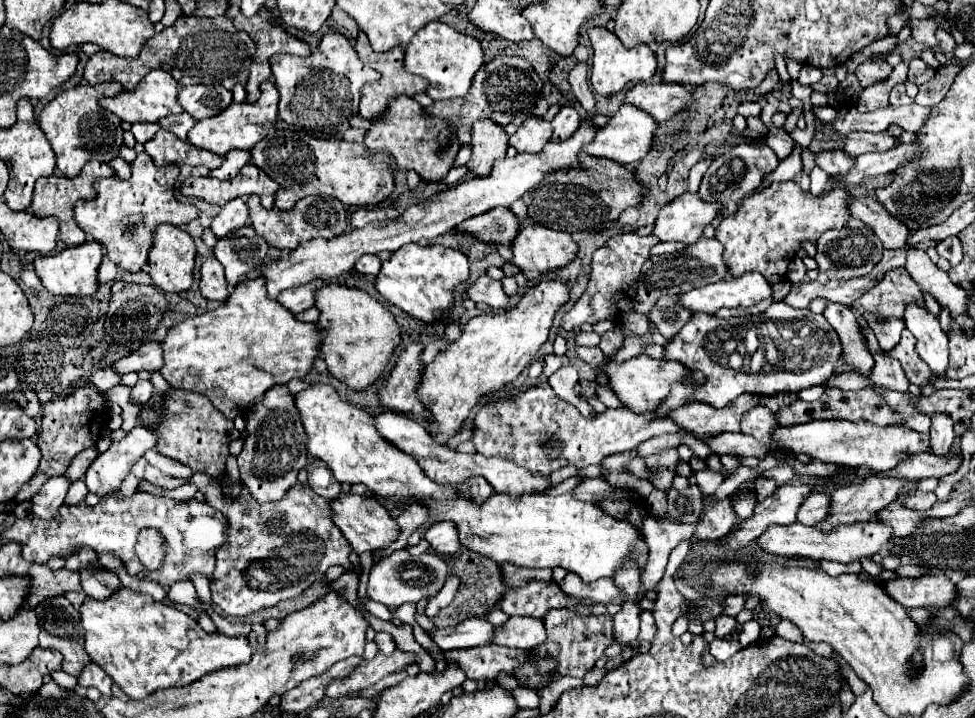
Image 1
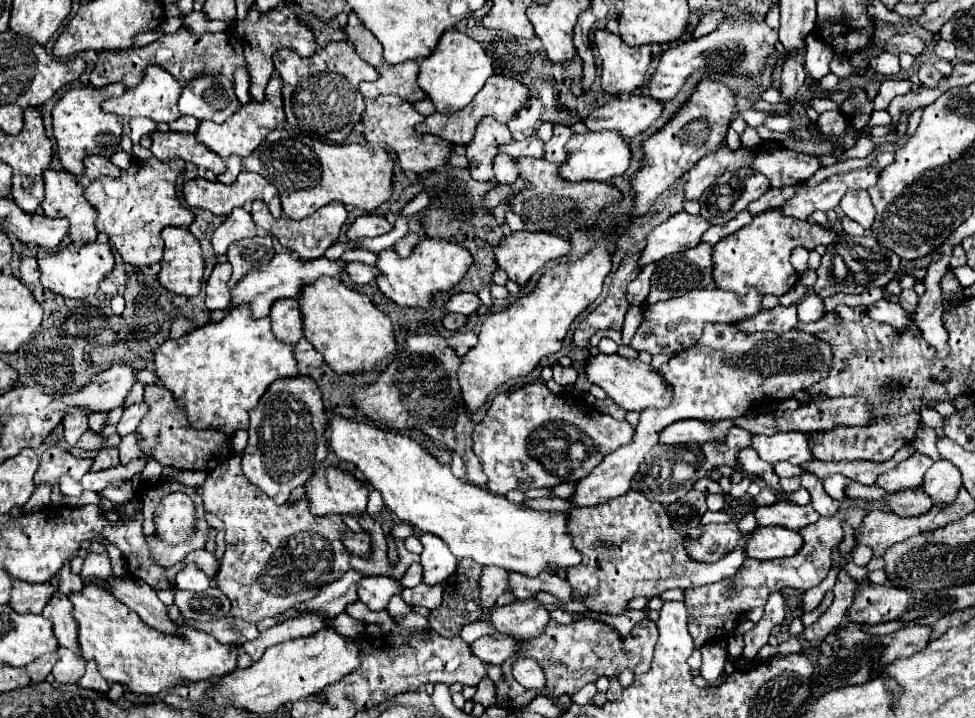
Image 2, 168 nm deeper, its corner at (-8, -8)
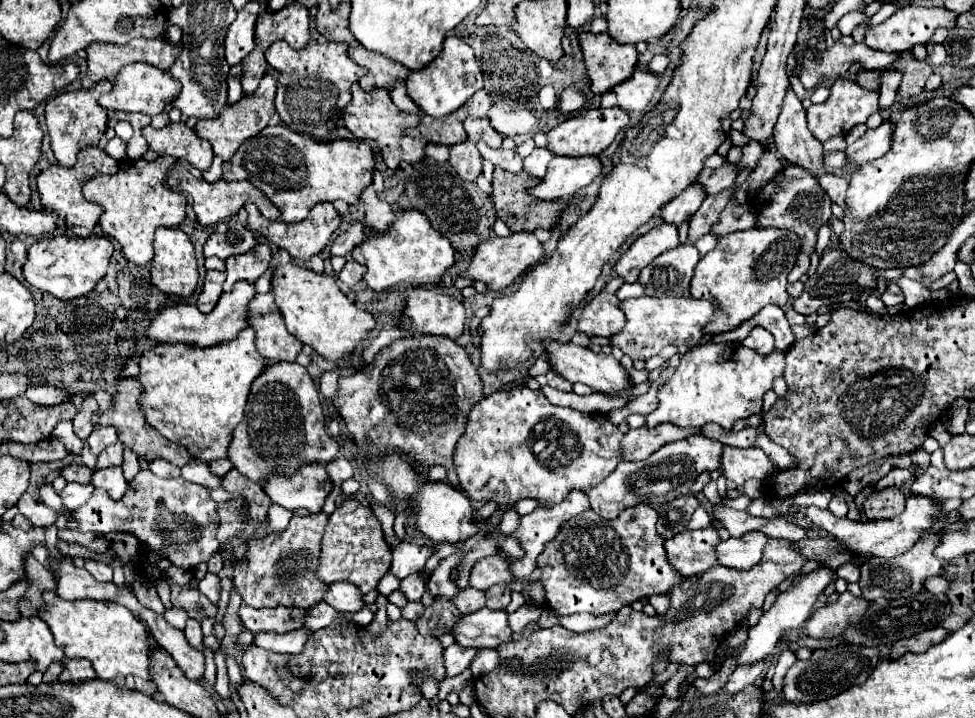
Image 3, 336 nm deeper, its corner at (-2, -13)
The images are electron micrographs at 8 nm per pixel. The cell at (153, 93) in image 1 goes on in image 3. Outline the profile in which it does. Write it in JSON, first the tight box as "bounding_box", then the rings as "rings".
{"bounding_box":[99,64,181,116],"rings":[[[129,64],[125,68],[121,68],[113,90],[105,96],[99,98],[99,106],[105,110],[121,110],[121,112],[141,112],[147,116],[157,116],[165,110],[165,106],[169,104],[169,100],[173,96],[177,96],[177,88],[181,88],[181,84],[177,84],[173,80],[173,76],[169,76],[169,72],[161,72],[159,68],[153,68],[151,64]]]}

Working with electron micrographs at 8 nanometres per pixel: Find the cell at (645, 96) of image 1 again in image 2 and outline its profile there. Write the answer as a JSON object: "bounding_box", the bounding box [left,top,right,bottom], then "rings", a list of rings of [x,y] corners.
{"bounding_box":[583,95,663,139],"rings":[[[633,95],[629,99],[613,97],[603,107],[595,109],[583,119],[591,131],[619,131],[625,139],[645,131],[659,115],[663,105],[645,95]]]}

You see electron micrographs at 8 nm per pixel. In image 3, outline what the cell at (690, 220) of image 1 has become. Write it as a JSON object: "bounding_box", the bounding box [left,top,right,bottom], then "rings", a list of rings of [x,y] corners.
{"bounding_box":[613,222,681,282],"rings":[[[663,222],[661,226],[655,226],[647,234],[639,236],[631,244],[631,248],[619,258],[619,262],[613,266],[613,272],[625,278],[625,282],[637,282],[639,272],[645,266],[649,266],[663,252],[673,250],[677,246],[681,246],[677,226]]]}

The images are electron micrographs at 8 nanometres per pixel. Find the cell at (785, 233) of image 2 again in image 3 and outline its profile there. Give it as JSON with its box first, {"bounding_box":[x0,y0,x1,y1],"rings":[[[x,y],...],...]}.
{"bounding_box":[691,228,801,334],"rings":[[[749,228],[731,232],[719,238],[715,250],[707,252],[693,276],[691,298],[717,302],[717,316],[705,326],[705,334],[721,334],[737,328],[741,322],[755,316],[767,304],[787,304],[787,276],[797,262],[801,238],[779,228]]]}

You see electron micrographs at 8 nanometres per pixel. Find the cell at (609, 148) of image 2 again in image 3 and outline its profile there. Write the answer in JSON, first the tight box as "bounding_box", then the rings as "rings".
{"bounding_box":[533,156,603,200],"rings":[[[553,156],[547,174],[533,196],[541,200],[567,200],[583,186],[589,186],[603,170],[599,156]]]}

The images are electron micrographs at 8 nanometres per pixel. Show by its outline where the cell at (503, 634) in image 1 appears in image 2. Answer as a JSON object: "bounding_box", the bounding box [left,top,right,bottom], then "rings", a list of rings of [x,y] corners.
{"bounding_box":[469,633,517,665],"rings":[[[499,633],[479,637],[469,647],[471,651],[475,651],[479,659],[483,659],[483,663],[495,663],[495,665],[501,665],[507,657],[517,653],[517,641],[513,637],[499,635]]]}

